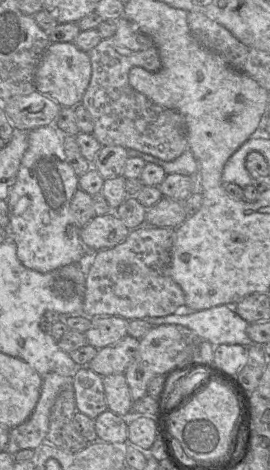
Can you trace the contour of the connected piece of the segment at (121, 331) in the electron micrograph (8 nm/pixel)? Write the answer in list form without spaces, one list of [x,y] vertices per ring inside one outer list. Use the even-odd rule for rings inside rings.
[[[119,316],[90,317],[91,324],[84,332],[88,344],[97,349],[114,344],[128,335],[129,320]]]

